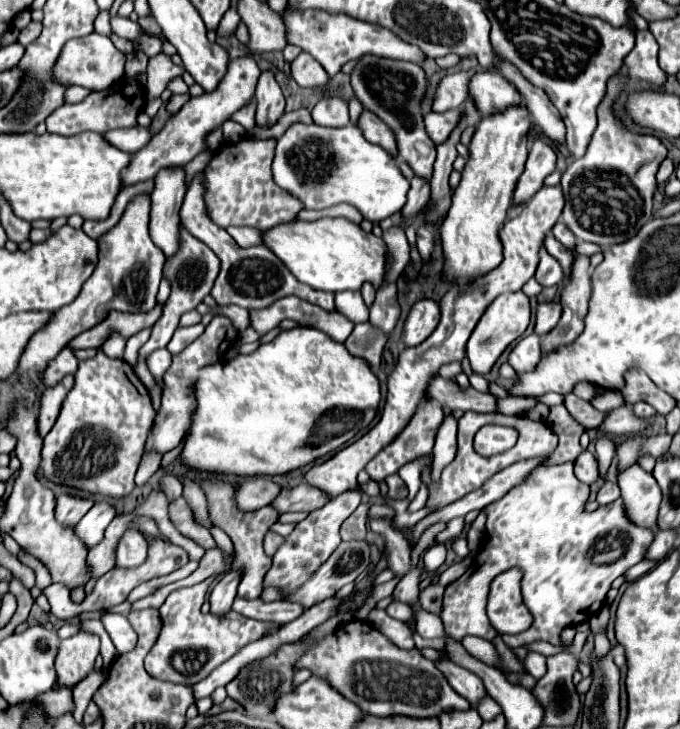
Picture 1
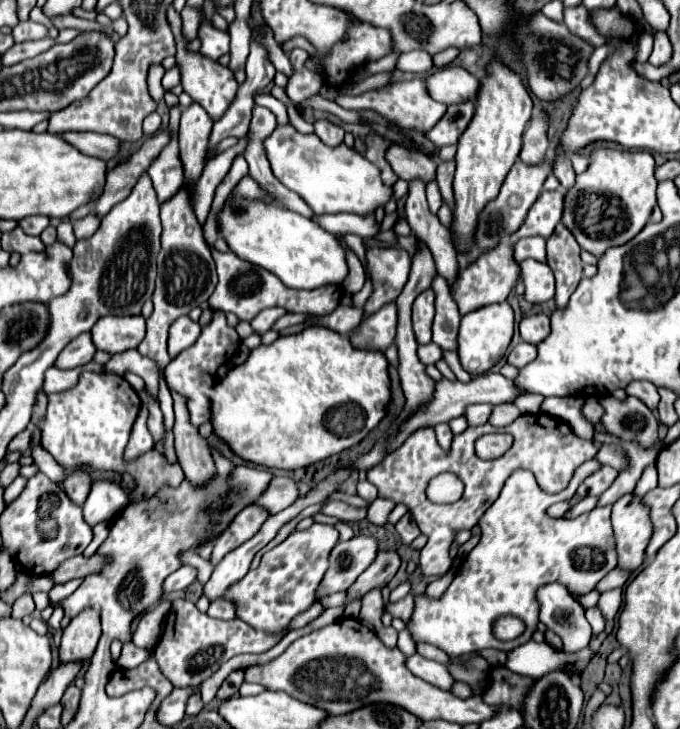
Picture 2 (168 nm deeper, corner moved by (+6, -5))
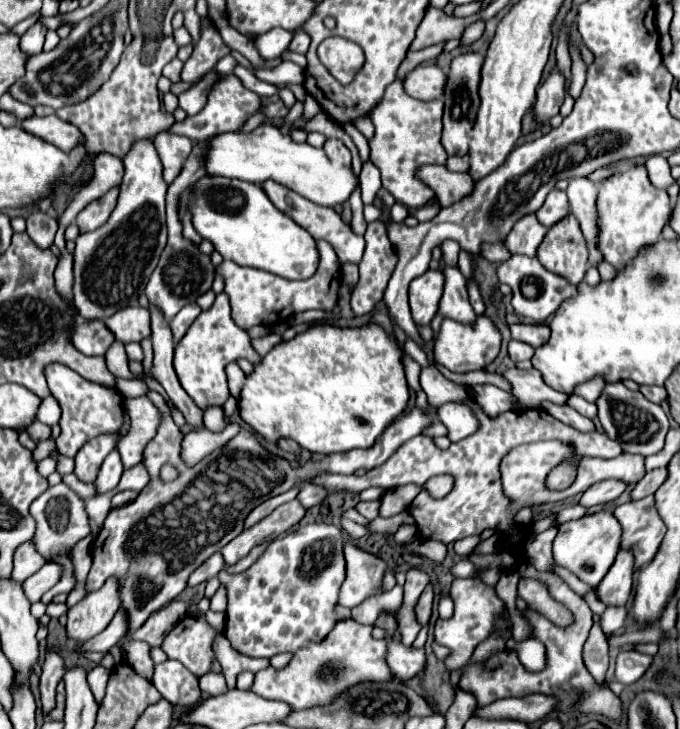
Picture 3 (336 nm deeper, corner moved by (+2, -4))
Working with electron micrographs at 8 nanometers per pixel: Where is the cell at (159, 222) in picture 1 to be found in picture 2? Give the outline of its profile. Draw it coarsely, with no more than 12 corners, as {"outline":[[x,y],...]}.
{"outline":[[179,105],[169,110],[170,145],[148,169],[160,205],[180,191]]}

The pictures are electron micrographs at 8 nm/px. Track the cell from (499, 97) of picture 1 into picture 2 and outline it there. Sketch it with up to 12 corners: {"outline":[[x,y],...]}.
{"outline":[[464,67],[426,77],[436,101],[476,101],[480,79]]}

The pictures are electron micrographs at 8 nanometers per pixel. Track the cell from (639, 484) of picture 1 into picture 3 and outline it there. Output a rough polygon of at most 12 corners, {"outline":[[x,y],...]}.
{"outline":[[620,550],[596,586],[606,606],[624,606],[632,592],[632,554]]}

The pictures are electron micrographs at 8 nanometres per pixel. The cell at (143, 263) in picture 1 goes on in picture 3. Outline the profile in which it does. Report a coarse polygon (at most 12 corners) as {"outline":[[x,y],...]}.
{"outline":[[124,156],[118,204],[78,236],[74,306],[136,306],[166,246],[162,162]]}

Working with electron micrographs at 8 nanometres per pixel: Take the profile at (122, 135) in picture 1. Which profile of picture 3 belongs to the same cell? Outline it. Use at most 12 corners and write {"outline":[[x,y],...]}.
{"outline":[[56,114],[22,120],[22,128],[68,152],[84,142],[76,126]]}

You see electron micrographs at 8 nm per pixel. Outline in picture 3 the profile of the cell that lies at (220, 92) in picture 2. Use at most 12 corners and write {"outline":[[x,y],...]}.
{"outline":[[228,74],[196,116],[170,132],[200,142],[238,132],[260,96]]}

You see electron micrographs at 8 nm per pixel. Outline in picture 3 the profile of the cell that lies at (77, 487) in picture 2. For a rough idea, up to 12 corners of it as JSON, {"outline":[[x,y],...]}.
{"outline":[[120,432],[96,436],[80,448],[74,474],[94,482]]}

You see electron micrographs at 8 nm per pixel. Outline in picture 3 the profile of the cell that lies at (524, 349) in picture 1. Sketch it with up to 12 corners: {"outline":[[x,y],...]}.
{"outline":[[508,342],[512,362],[530,360],[534,348],[528,344]]}

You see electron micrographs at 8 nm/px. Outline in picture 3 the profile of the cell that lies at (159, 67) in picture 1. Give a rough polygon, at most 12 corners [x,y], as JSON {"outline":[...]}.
{"outline":[[210,20],[184,64],[182,80],[196,84],[230,52]]}

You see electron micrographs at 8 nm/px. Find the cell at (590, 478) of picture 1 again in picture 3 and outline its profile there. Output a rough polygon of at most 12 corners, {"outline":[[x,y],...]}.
{"outline":[[604,480],[582,494],[580,504],[590,508],[620,498],[626,484]]}

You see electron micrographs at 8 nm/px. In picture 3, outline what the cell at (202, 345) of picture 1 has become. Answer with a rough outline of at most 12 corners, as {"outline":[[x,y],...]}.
{"outline":[[220,292],[174,350],[174,370],[202,408],[222,406],[224,368],[262,358]]}

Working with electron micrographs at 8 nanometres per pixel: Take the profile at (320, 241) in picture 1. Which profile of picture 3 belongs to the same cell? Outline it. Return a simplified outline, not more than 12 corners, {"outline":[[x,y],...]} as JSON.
{"outline":[[202,176],[188,210],[224,260],[288,280],[316,244],[258,184]]}

